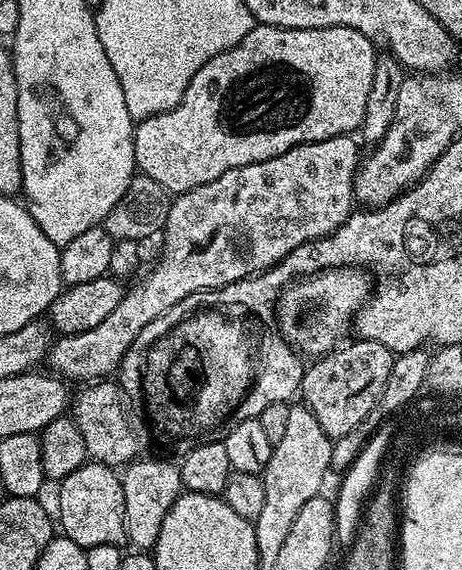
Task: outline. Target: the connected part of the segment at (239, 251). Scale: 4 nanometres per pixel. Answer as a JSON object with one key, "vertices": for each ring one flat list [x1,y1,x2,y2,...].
{"vertices":[[342,133,329,139,298,145,285,151,285,155,277,155,261,163,249,163,245,167,233,167,233,171,225,171,225,175,213,179,213,183,205,183,178,194,171,202,161,234,163,254,152,267,151,274,144,281,137,282,132,289,128,288,121,303,117,303,117,307,113,307,113,311,109,311,109,315,105,315,97,327,60,336,47,351,46,368,52,374,72,382,91,383,96,379,110,378,118,370,133,339,137,339,137,335,141,335,141,331,145,331,145,327,149,327,157,315,169,311,169,307,181,303,181,299,190,293,220,289,229,283,263,273,285,259,289,251,301,247,301,243,309,243,337,231,337,227,341,227,349,215,349,187,355,184,355,171,361,160,360,142,355,142,355,139,354,136]]}

